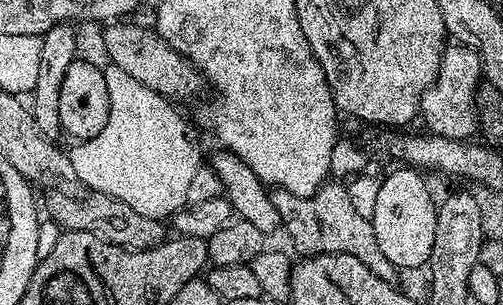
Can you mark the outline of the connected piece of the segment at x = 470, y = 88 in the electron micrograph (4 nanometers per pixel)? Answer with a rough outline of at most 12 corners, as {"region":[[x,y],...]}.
{"region":[[477,52],[442,53],[420,120],[435,136],[470,140],[483,83]]}

